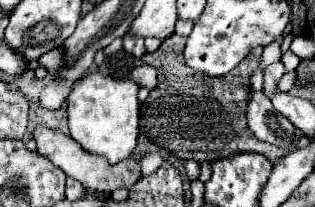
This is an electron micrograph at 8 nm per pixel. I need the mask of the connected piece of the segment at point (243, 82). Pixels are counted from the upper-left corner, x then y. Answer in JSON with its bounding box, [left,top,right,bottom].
[135,34,297,162]

